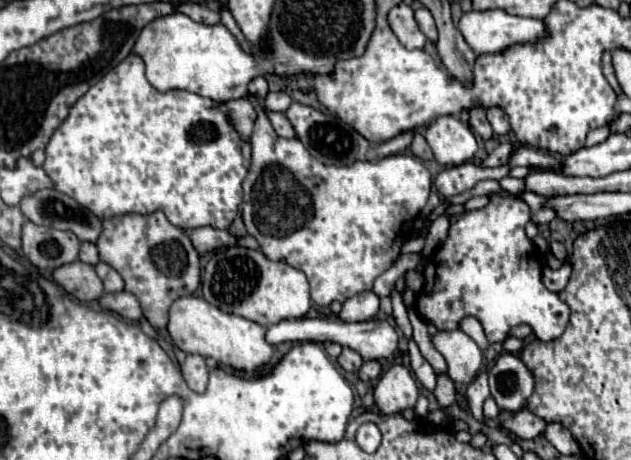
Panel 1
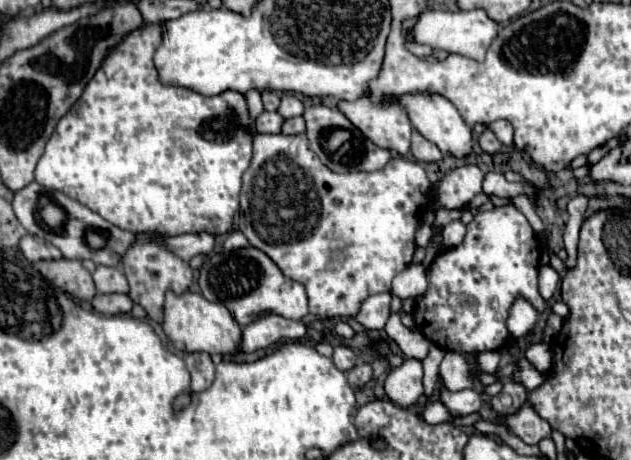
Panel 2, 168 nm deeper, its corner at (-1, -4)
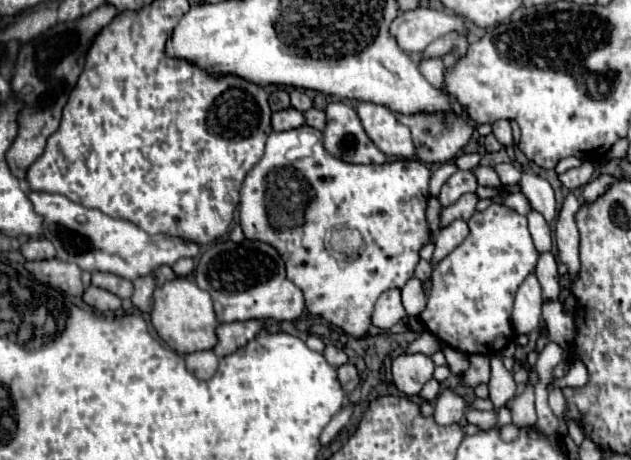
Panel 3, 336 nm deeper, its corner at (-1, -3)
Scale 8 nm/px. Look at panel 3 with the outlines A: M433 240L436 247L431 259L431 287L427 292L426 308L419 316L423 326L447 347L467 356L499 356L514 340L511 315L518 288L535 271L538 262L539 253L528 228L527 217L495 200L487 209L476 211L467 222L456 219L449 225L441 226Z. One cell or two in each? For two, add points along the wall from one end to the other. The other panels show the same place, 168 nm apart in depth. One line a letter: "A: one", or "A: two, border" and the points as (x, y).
A: two, border (467, 222), (468, 232), (466, 236), (431, 266)

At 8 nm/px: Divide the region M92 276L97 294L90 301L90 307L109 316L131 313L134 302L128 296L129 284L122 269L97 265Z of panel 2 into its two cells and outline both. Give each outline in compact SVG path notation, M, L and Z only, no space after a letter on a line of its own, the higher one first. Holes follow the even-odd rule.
M97 265L92 276L97 293L129 293L128 281L119 267Z
M97 293L93 300L89 303L100 314L114 316L115 314L128 314L131 313L134 306L133 300L130 299L128 294L110 293L101 294Z

